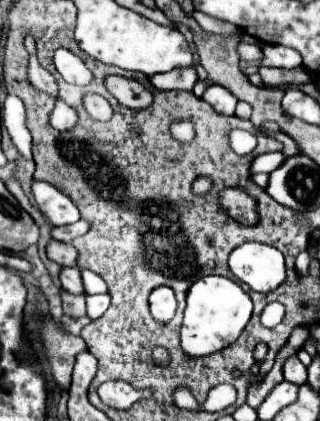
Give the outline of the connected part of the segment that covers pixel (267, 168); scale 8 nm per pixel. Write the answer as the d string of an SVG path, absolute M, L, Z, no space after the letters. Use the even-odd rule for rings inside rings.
M267 153L267 155L259 155L253 163L251 163L251 173L271 173L275 169L275 165L281 165L283 161L283 153Z

